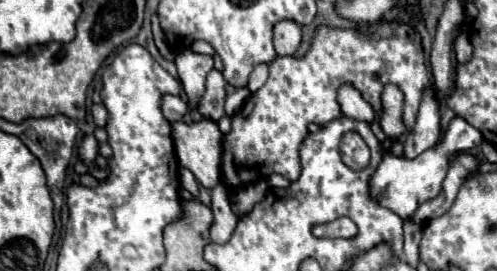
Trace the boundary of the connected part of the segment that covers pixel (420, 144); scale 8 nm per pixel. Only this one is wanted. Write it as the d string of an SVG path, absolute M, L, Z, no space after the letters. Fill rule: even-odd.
M433 88L425 90L421 108L417 114L415 128L407 134L407 140L403 144L403 156L415 158L423 150L435 146L435 142L441 136L441 116L439 116L439 102L435 100Z

